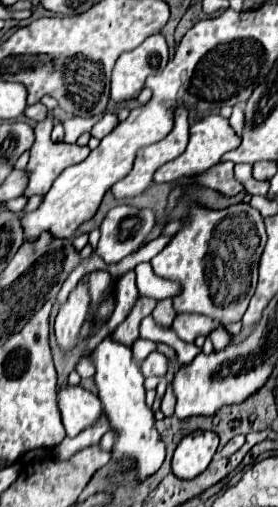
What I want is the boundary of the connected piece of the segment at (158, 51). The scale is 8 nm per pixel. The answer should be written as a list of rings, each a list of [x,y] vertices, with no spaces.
[[[161,33],[147,37],[139,47],[125,51],[111,77],[111,99],[129,101],[145,87],[149,75],[157,75],[167,65],[167,43]]]

